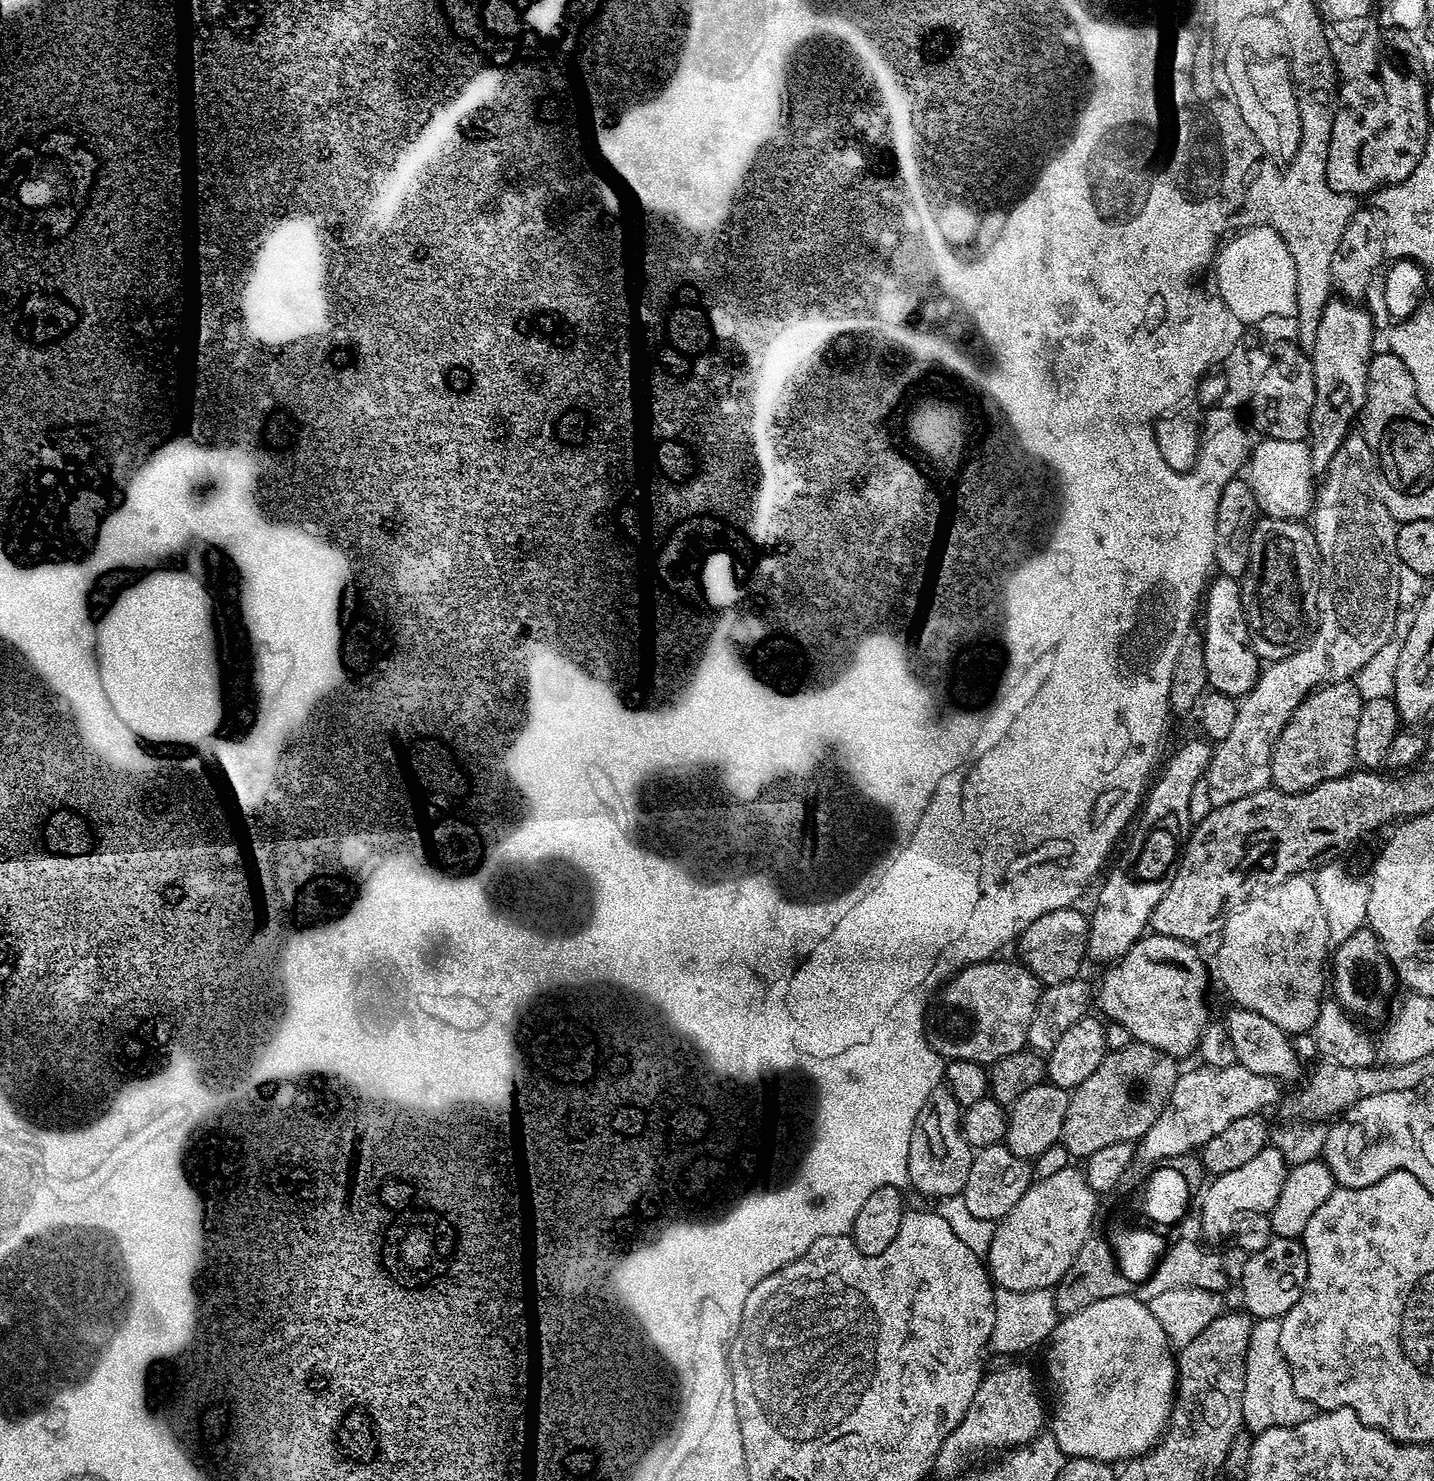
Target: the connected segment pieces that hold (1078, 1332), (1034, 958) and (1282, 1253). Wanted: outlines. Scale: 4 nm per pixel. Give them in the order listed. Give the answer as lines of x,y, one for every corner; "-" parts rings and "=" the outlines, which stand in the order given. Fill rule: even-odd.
1125,1294
1067,1313
1052,1332
1047,1348
1048,1372
1056,1387
1056,1409
1050,1412
1050,1434
1065,1457
1127,1462
1149,1452
1164,1435
1176,1395
1178,1364
1162,1326
1158,1326
1143,1299
1135,1300
1132,1294
=
1073,906
1042,914
1018,937
1020,956
1024,967
1030,969
1039,978
1041,985
1047,986
1077,979
1081,975
1080,967
1086,964
1088,954
1089,917
=
1274,1238
1266,1250
1251,1253
1238,1281
1244,1295
1243,1307
1256,1320
1275,1321
1283,1318
1298,1302
1308,1277
1308,1259
1303,1243
1299,1239
1282,1240

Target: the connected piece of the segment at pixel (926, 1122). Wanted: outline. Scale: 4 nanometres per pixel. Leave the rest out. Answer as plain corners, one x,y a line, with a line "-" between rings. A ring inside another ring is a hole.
937,1086
922,1102
918,1118
910,1134
908,1151
908,1184
916,1187
924,1196
947,1198
963,1193
966,1178
970,1178
970,1166
974,1149
968,1145
962,1127
960,1103
947,1086

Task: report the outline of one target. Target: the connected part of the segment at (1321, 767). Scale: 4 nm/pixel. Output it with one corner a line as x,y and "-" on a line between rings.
1352,680
1317,688
1294,710
1272,751
1271,787
1280,792
1305,792
1322,782
1337,780
1356,764
1354,734
1364,700

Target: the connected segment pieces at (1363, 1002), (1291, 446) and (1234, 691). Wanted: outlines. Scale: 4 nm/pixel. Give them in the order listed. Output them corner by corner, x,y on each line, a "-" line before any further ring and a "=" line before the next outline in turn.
1363,926
1354,934
1350,934
1346,942
1335,945
1330,956
1330,992
1336,1003
1349,1016
1361,1021
1376,1020
1380,1015
1383,1017
1393,1003
1392,995
1395,994
1396,988
1398,989
1396,970
1388,955
1384,953
1384,945
1375,932
=
1262,439
1250,452
1247,479
1250,481
1259,511
1273,520
1295,520
1307,517
1314,507
1314,473
1312,449
1304,440
1280,441
=
1221,574
1217,575
1207,585
1202,597
1202,616
1203,612
1202,635
1206,650
1208,687
1214,692
1243,698
1256,685
1256,680
1262,671
1262,661
1257,656
1248,633
1248,623
1244,617
1242,594
1240,593
1240,580

